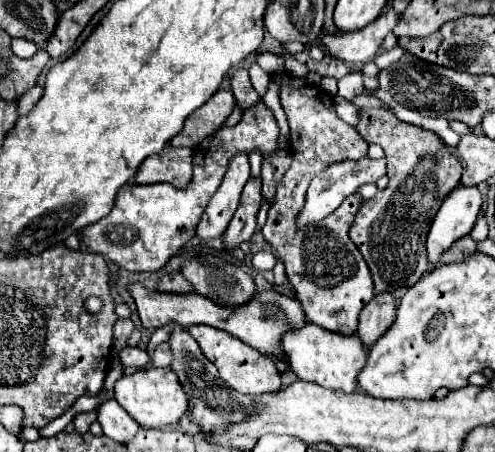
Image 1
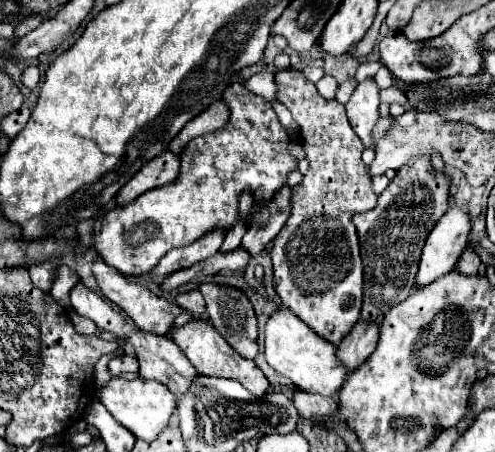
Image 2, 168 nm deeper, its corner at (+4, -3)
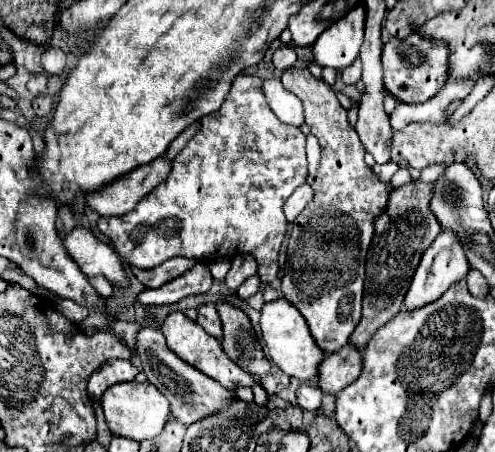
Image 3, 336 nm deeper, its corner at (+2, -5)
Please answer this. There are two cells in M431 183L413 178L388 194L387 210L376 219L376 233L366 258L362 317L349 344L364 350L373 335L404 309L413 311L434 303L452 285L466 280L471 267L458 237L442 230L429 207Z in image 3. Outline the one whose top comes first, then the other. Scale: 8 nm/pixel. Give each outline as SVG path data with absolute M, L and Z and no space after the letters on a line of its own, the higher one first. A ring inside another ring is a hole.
M413 178L388 194L387 210L376 219L376 233L366 258L366 278L362 297L362 317L349 344L364 350L373 335L403 310L402 305L421 256L441 233L441 224L429 207L431 183Z
M441 230L441 233L433 241L432 246L429 246L428 250L425 250L425 253L421 256L419 265L415 269L413 280L411 280L408 291L405 294L402 308L407 311L413 311L425 307L429 303L434 303L452 285L456 285L461 280L466 280L470 270L471 267L466 260L464 249L458 237L452 234L450 230Z

